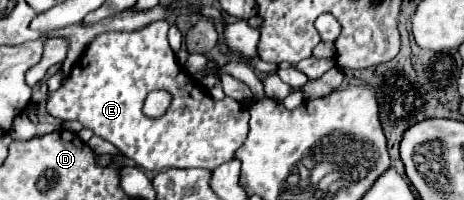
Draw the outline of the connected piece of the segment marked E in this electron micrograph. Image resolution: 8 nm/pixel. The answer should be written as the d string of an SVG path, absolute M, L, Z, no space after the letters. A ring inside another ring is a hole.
M159 21L145 29L139 29L137 33L105 33L101 37L95 37L71 69L71 73L63 79L61 87L47 95L47 113L59 121L79 121L85 129L91 129L97 137L119 147L123 155L127 155L147 171L193 167L215 169L217 165L231 161L235 151L243 145L247 137L249 111L241 103L237 105L237 101L231 97L213 99L201 83L185 75L173 49L167 43L167 29L169 23ZM155 89L165 89L173 95L169 109L157 119L143 113L145 97Z

